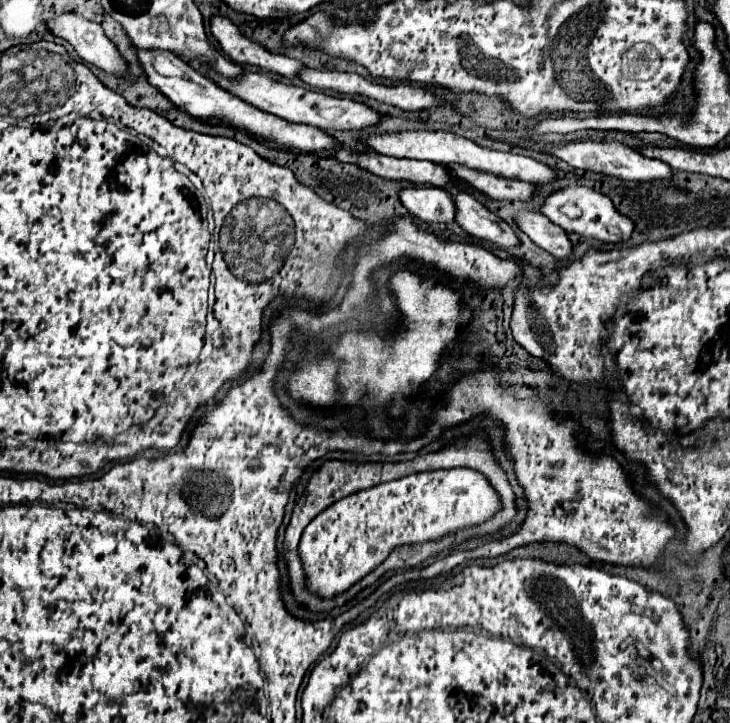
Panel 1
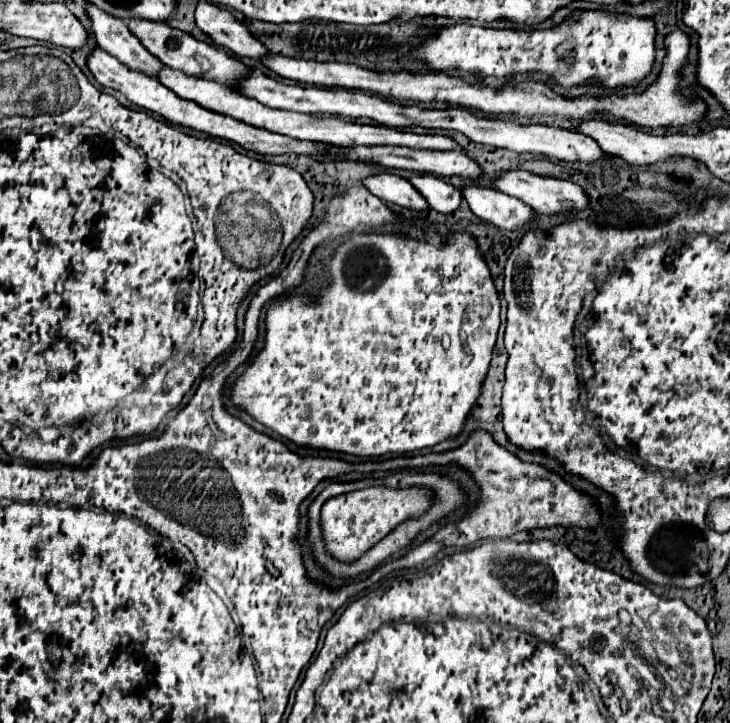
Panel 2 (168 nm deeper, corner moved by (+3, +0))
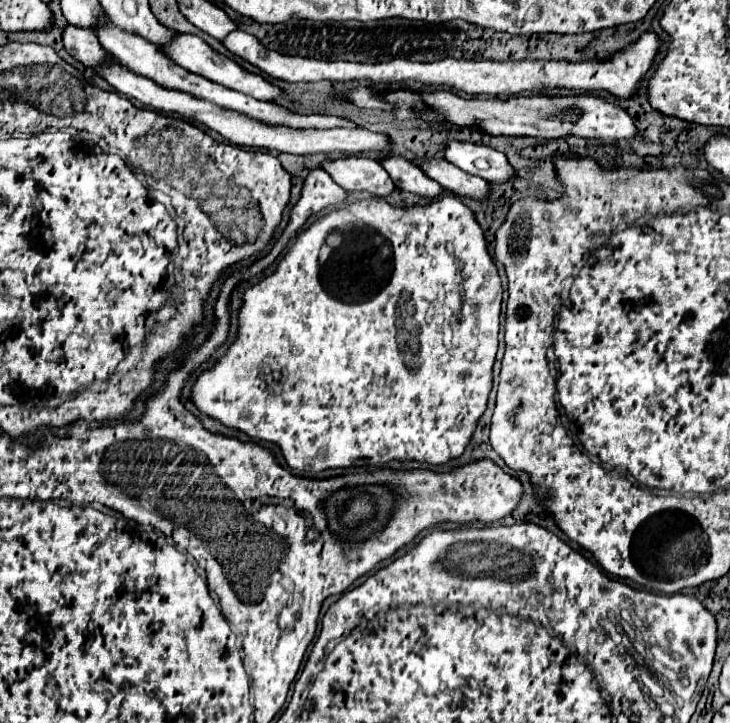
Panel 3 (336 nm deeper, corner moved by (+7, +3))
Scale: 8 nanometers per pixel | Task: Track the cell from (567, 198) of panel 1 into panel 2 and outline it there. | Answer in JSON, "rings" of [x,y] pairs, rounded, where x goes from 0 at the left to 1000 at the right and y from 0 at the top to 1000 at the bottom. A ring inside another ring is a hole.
{"rings":[[[695,235],[695,238],[684,238],[675,249],[673,249],[675,260],[711,274],[714,279],[719,279],[722,285],[727,285],[733,293],[738,296],[774,296],[782,288],[785,290],[796,290],[807,282],[801,266],[777,249],[763,249],[763,246],[747,246],[747,243],[736,243],[719,235]]]}

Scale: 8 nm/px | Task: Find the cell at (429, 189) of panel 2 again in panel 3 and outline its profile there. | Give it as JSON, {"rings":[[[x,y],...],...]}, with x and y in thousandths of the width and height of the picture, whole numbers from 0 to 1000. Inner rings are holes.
{"rings":[[[536,214],[536,217],[527,217],[522,228],[530,234],[544,261],[552,261],[566,270],[585,272],[585,275],[599,275],[610,264],[599,250],[588,248],[571,228],[560,225],[555,217]]]}

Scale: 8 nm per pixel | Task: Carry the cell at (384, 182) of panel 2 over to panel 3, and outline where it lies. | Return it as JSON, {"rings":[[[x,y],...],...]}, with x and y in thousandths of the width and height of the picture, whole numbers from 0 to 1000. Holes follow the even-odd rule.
{"rings":[[[497,214],[470,217],[442,225],[442,234],[475,264],[503,264],[514,272],[530,272],[541,264],[533,239],[527,239],[525,228],[516,220]]]}

